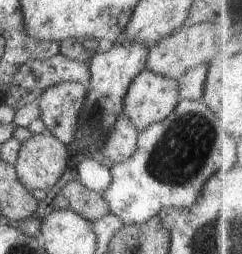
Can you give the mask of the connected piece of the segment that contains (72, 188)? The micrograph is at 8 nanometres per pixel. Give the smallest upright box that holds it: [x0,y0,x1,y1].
[55,181,110,222]

